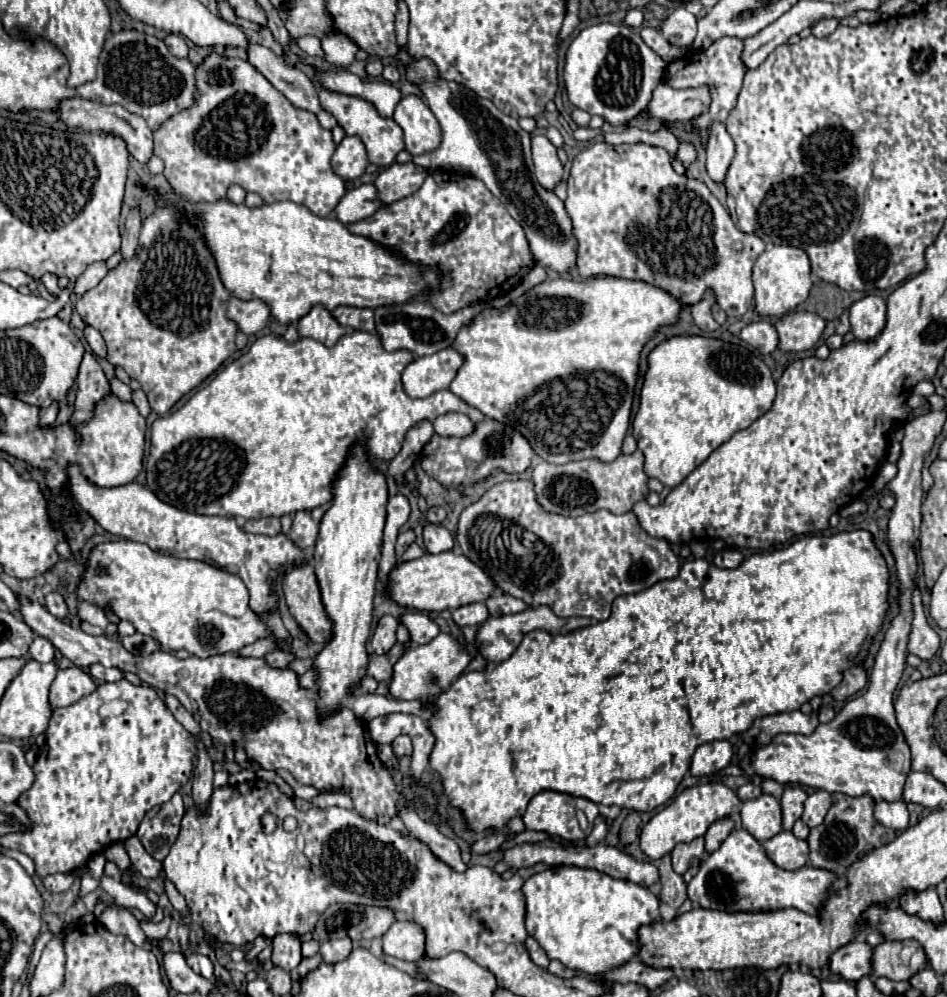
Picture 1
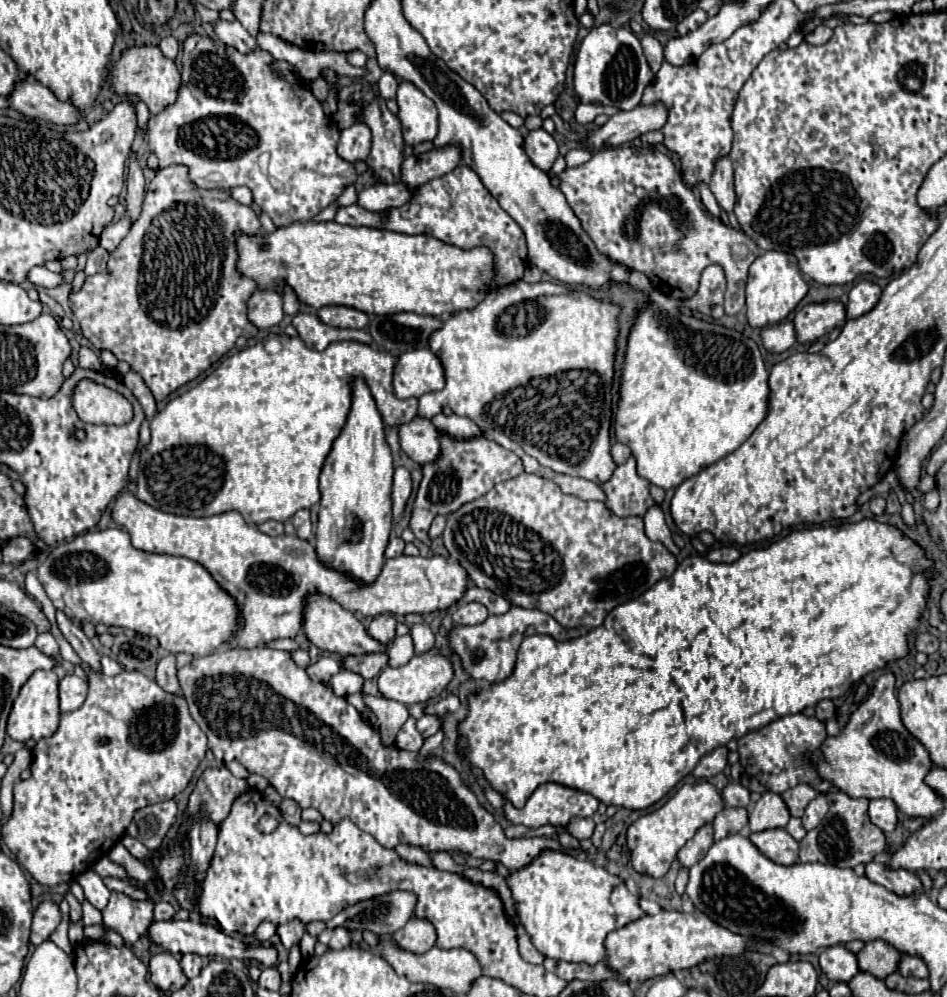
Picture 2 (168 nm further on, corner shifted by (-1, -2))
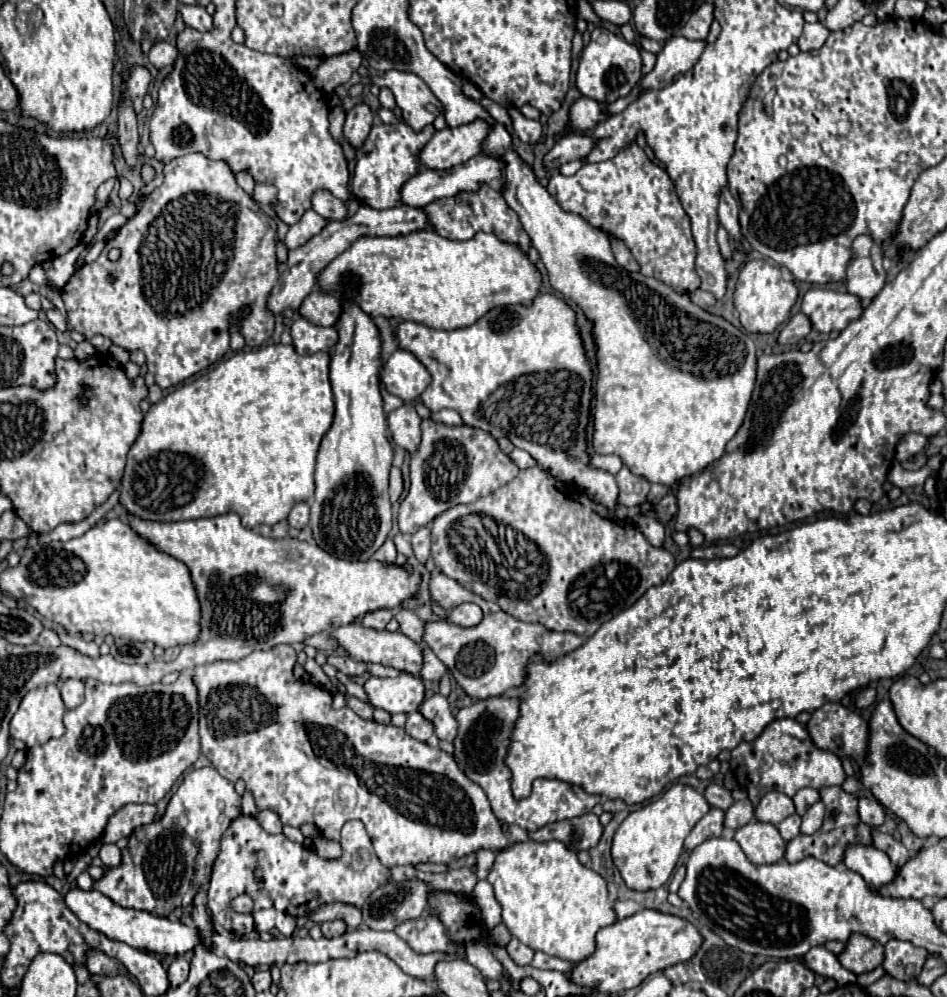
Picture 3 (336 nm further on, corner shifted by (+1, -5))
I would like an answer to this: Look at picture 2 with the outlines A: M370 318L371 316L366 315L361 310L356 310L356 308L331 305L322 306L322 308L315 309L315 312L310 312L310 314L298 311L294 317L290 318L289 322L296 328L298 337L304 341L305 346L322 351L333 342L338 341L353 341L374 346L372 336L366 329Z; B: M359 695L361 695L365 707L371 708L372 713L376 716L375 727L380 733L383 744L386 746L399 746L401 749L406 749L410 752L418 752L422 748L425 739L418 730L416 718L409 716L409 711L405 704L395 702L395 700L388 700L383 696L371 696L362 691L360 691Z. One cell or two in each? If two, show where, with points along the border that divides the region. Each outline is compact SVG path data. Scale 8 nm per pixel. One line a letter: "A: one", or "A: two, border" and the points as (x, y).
A: two, border (315, 312), (319, 319), (329, 325), (365, 329)
B: two, border (409, 716), (399, 728), (395, 736), (395, 744)

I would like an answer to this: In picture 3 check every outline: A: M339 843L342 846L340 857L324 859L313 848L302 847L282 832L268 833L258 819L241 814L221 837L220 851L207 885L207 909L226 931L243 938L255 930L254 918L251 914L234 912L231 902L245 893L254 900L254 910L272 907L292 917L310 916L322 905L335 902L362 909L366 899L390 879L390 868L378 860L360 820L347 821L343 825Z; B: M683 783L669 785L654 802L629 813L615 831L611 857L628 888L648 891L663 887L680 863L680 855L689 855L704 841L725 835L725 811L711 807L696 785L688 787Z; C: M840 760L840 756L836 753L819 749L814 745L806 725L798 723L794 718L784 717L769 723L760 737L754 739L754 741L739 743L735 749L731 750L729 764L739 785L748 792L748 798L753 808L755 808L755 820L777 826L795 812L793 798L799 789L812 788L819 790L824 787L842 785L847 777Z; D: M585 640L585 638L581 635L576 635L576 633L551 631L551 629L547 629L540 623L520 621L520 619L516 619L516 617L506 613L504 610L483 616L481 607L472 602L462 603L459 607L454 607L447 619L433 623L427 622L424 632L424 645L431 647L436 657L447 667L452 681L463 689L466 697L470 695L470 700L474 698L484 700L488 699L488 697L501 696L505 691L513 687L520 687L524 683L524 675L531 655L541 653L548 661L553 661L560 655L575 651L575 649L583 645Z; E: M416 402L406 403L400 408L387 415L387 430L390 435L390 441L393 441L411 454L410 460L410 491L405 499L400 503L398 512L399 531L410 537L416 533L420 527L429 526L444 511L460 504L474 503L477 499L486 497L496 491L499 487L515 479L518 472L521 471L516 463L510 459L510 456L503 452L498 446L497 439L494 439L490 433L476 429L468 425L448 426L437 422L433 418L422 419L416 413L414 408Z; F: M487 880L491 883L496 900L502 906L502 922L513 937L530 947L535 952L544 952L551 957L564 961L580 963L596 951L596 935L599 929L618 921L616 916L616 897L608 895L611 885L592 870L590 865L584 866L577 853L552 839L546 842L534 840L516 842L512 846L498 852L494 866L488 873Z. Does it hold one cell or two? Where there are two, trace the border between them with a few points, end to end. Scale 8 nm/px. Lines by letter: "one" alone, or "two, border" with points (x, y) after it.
A: one
B: two, border (711, 807), (685, 836), (682, 846), (684, 853)
C: two, border (792, 798), (783, 792), (774, 790), (768, 792), (755, 807)
D: two, border (483, 616), (480, 622), (468, 627), (460, 626), (445, 619)
E: two, border (423, 419), (420, 426), (419, 444), (411, 454)
F: one

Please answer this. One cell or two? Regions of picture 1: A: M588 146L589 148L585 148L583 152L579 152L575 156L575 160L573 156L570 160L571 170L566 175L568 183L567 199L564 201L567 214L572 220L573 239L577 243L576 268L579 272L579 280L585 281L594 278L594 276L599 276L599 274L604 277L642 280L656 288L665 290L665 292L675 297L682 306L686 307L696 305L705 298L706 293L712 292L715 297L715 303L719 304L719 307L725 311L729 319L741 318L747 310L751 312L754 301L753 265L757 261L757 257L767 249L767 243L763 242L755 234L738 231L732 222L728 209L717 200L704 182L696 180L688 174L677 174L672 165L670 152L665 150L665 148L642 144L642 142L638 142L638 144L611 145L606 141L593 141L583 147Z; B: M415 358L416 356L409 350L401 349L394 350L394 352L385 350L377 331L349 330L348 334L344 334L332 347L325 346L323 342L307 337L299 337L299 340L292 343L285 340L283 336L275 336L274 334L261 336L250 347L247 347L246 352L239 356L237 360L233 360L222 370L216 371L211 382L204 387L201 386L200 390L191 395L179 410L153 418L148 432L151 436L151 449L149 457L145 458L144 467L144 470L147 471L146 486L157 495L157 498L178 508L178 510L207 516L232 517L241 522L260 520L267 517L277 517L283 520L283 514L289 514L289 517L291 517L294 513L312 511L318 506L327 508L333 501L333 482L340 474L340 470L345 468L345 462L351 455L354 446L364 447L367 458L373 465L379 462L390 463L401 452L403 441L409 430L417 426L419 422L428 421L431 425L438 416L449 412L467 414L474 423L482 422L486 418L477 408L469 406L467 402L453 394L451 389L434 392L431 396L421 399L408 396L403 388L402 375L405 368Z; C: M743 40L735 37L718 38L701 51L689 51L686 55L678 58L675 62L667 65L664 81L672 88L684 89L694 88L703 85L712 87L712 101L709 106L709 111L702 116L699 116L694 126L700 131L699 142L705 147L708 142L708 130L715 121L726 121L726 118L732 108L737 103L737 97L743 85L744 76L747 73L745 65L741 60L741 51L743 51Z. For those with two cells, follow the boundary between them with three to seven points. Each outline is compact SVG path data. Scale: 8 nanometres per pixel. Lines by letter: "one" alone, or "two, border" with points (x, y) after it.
A: one
B: one
C: one

